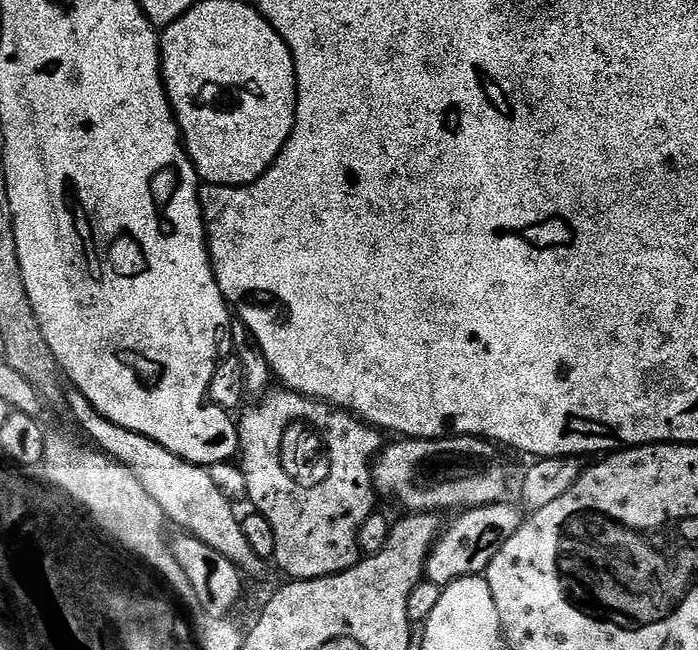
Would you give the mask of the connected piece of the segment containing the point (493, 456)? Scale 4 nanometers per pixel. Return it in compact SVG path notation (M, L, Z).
M446 436L438 440L418 440L415 438L397 439L397 444L392 444L383 449L380 455L374 461L372 469L372 479L376 486L376 491L381 497L389 496L392 500L397 500L402 507L408 508L409 513L430 512L433 514L445 514L444 512L455 513L457 510L467 510L469 508L477 508L478 506L486 506L487 504L498 504L505 499L504 496L508 492L508 468L504 465L504 460L499 456L497 445L487 440L482 440L478 436Z

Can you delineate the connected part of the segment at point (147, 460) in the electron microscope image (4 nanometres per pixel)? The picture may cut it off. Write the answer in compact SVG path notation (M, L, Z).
M65 383L62 396L63 392L69 414L76 419L77 426L89 436L87 439L108 459L115 460L121 468L127 468L129 474L140 483L142 490L146 490L146 494L150 494L150 498L158 502L161 513L169 521L172 519L187 535L206 542L210 550L225 556L241 573L248 575L249 572L256 576L266 568L265 561L260 560L254 550L250 550L250 542L246 542L242 534L241 517L236 516L227 494L216 485L216 480L208 473L211 471L207 467L191 464L189 460L176 456L158 442L110 422L110 418L103 416L90 402L90 398L86 398L82 390L78 390L78 386Z

